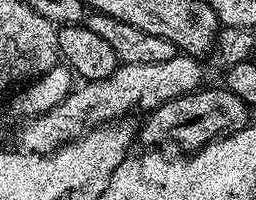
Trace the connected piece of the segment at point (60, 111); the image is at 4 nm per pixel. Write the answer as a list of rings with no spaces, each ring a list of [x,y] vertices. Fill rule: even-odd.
[[[176,52],[173,60],[161,60],[161,64],[120,64],[114,72],[105,80],[96,82],[83,82],[76,85],[61,104],[57,104],[50,114],[34,115],[19,134],[18,149],[24,154],[51,154],[59,150],[73,139],[86,134],[88,130],[103,125],[104,122],[114,122],[124,116],[130,115],[130,110],[143,110],[150,112],[158,108],[161,102],[172,102],[174,98],[183,98],[187,94],[194,94],[196,90],[204,85],[203,65],[200,59],[192,58],[190,54]]]

